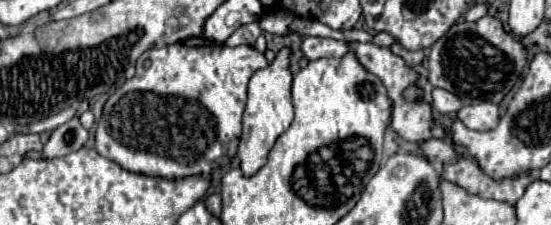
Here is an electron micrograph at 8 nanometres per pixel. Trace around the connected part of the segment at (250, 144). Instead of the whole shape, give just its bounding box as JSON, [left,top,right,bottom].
[237,48,293,176]

